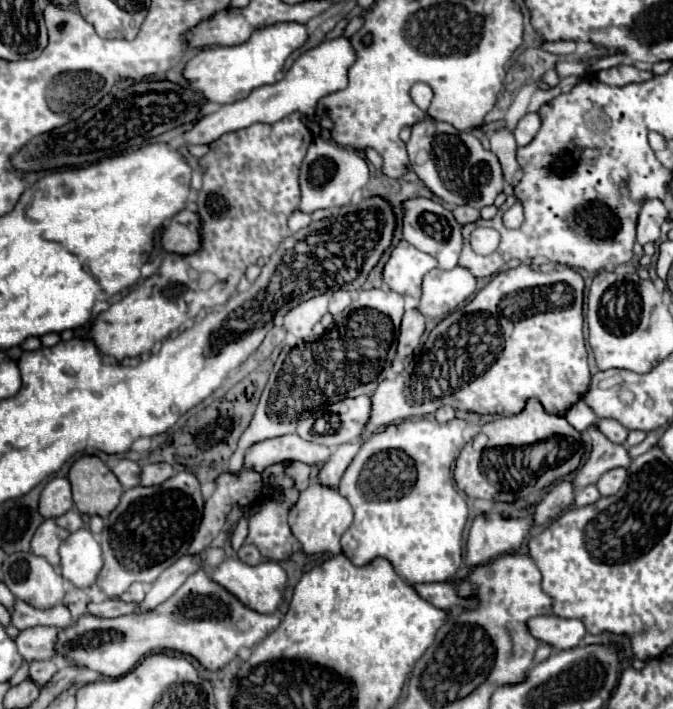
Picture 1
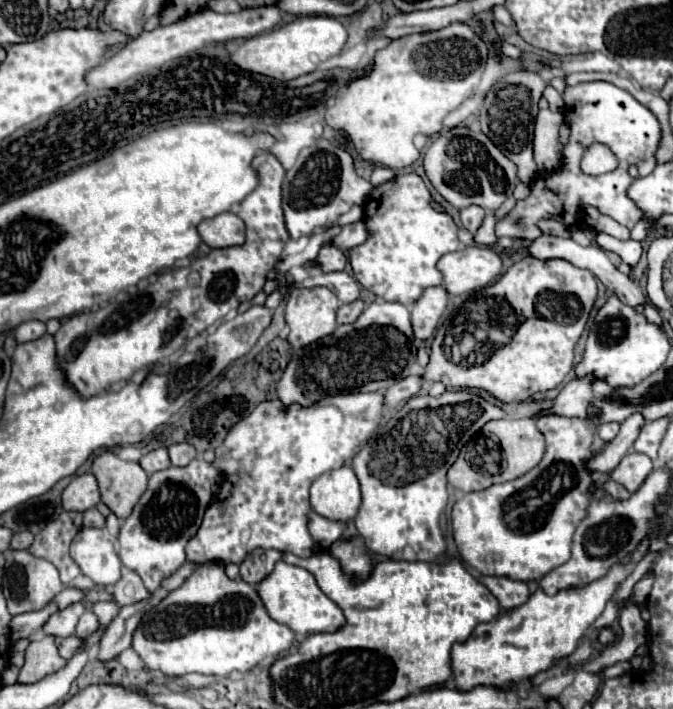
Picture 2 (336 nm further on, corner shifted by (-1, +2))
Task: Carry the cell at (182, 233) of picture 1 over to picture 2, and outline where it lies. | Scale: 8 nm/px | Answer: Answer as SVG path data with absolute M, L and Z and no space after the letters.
M223 212L215 218L207 218L197 226L201 238L211 248L239 246L245 242L245 222L235 212Z

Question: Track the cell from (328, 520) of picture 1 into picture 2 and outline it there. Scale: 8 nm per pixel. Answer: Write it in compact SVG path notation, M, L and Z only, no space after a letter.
M351 466L325 472L311 486L311 506L329 520L353 520L361 506L359 480Z

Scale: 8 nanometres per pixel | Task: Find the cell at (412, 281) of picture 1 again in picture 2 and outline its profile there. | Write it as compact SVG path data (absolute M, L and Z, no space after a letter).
M415 172L399 174L375 186L363 206L367 240L349 250L353 274L363 288L387 302L413 304L425 288L443 284L437 262L443 254L463 248L457 238L457 224L451 214L433 208L433 196L423 178Z

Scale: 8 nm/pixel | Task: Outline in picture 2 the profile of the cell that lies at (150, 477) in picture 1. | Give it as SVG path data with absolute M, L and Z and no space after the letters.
M173 444L169 446L169 456L173 466L187 466L193 458L197 458L197 450L191 444Z

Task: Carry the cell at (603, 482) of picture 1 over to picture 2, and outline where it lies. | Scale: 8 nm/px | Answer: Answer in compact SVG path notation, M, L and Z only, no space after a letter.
M633 452L623 456L619 466L611 472L611 478L623 484L629 492L635 492L651 472L653 472L653 460L647 458L645 454Z

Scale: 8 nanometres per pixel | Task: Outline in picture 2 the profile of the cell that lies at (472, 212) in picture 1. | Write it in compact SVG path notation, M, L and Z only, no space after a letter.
M469 206L469 208L461 210L461 222L471 234L475 234L479 230L483 218L485 218L485 210L481 206Z

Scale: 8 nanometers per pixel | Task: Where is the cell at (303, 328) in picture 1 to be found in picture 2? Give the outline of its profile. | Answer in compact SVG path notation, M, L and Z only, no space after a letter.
M323 286L315 288L293 288L287 300L285 320L291 328L291 346L309 346L337 328L335 312L341 302Z

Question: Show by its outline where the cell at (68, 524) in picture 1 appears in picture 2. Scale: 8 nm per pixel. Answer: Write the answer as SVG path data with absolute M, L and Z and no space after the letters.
M91 508L91 510L85 512L83 526L97 526L97 528L103 528L103 526L105 526L105 516L101 516L97 508Z

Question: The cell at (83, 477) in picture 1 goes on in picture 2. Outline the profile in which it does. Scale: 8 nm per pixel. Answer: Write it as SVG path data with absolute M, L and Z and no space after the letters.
M103 452L93 462L93 474L99 480L101 500L117 514L127 518L135 508L135 502L147 490L147 472L139 462L125 462L113 452Z

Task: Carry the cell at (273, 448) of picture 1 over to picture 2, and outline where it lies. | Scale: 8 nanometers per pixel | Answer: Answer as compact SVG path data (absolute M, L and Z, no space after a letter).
M191 460L187 466L171 466L149 476L147 492L137 502L133 514L123 520L119 530L119 558L135 570L145 588L155 592L167 574L185 562L185 544L201 526L207 506L219 490L221 472L205 460Z

